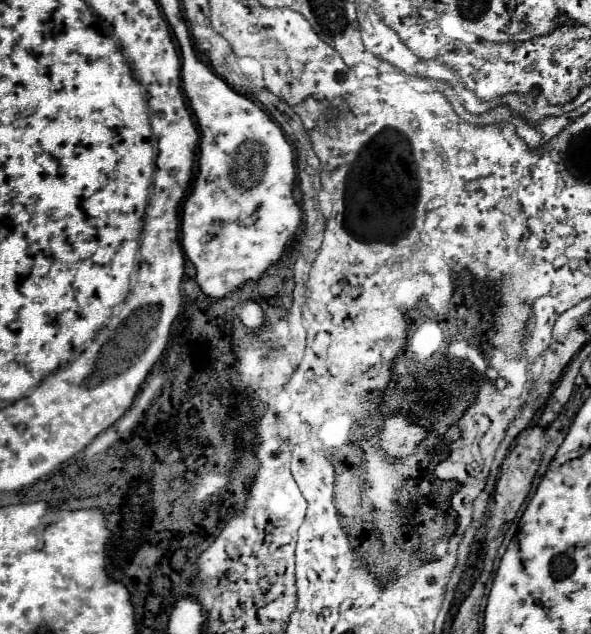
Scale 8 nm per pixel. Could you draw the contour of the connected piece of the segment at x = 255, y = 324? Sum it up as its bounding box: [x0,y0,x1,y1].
[239,301,265,331]

